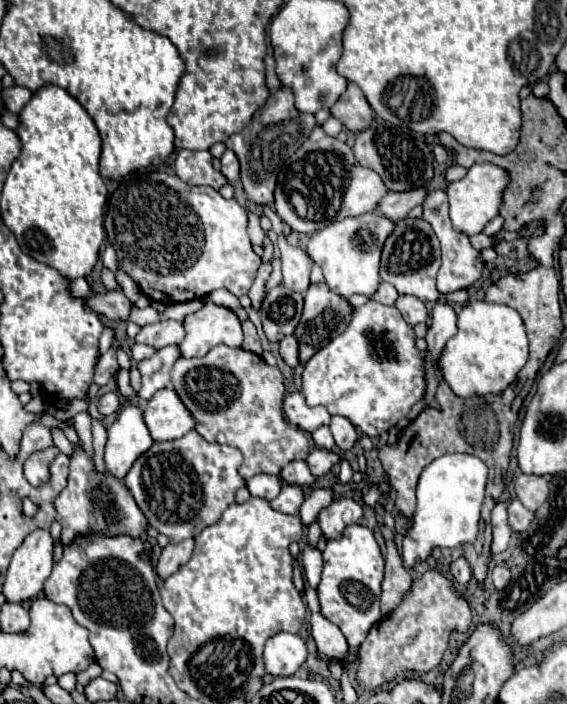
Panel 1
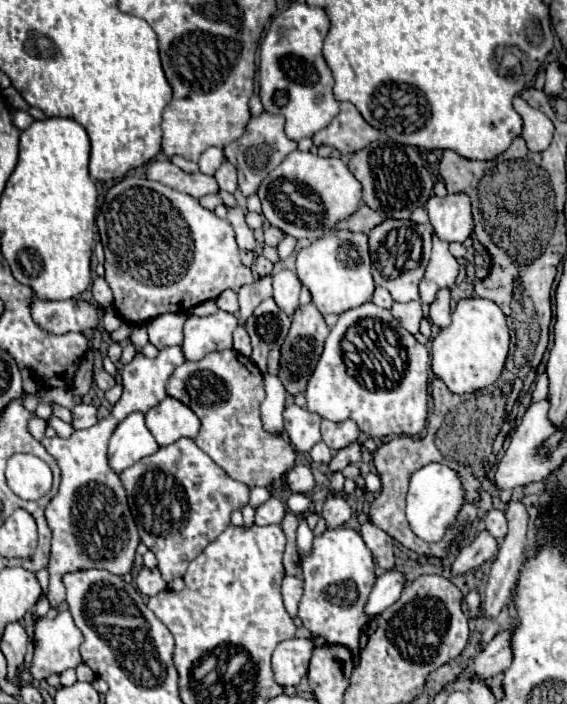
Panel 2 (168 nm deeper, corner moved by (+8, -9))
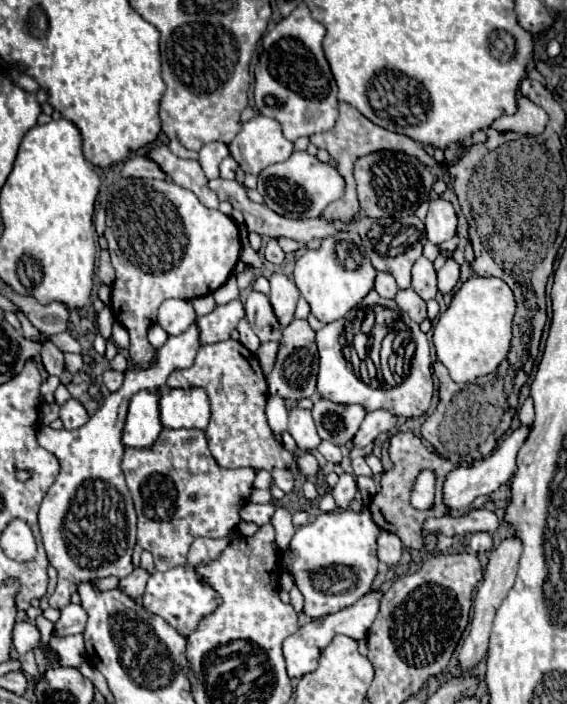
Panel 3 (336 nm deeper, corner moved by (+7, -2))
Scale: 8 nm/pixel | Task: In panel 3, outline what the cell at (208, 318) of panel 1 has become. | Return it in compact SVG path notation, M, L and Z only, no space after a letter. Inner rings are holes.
M231 301L227 305L215 307L215 311L197 317L197 327L199 327L199 341L201 345L217 343L231 339L231 331L237 327L237 321L245 315L243 303L241 301Z

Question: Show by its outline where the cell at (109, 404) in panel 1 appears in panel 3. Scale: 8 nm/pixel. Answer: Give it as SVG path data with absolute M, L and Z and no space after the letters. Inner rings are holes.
M69 399L63 407L61 407L61 419L65 423L67 429L79 429L89 421L89 413L85 409L85 405L79 399Z

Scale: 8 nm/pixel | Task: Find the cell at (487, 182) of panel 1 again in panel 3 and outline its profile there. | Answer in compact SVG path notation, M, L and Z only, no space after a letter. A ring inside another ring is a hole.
M441 197L429 201L429 213L425 219L427 239L431 243L443 243L457 233L457 213L453 205Z

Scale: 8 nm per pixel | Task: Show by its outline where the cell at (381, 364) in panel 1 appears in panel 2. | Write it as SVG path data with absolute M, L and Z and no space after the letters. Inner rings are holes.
M366 302L354 310L340 314L338 324L330 330L330 336L326 338L326 344L324 344L324 352L308 382L306 408L332 422L342 422L346 418L352 418L358 424L360 432L372 438L382 438L388 434L414 436L422 432L428 418L428 372L430 372L428 348L416 342L416 338L408 332L406 336L380 338L384 352L392 358L392 366L384 364L386 370L382 368L382 372L378 370L374 374L370 374L364 364L356 364L354 370L348 370L340 342L346 330L364 318L380 320L382 324L386 324L386 330L390 330L390 334L404 334L404 328L392 318L390 310L378 308L372 302Z

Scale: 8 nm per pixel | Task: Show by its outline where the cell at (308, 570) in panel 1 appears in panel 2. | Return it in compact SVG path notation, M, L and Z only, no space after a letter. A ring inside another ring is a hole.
M302 514L300 516L300 526L298 526L298 548L300 548L300 554L310 554L312 538L314 538L314 534L312 534L312 530L306 524L306 516Z

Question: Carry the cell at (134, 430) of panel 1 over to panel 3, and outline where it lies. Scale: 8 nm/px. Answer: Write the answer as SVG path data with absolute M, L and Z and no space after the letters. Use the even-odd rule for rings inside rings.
M137 393L129 403L127 421L123 427L123 447L151 447L161 433L159 397L153 393Z

